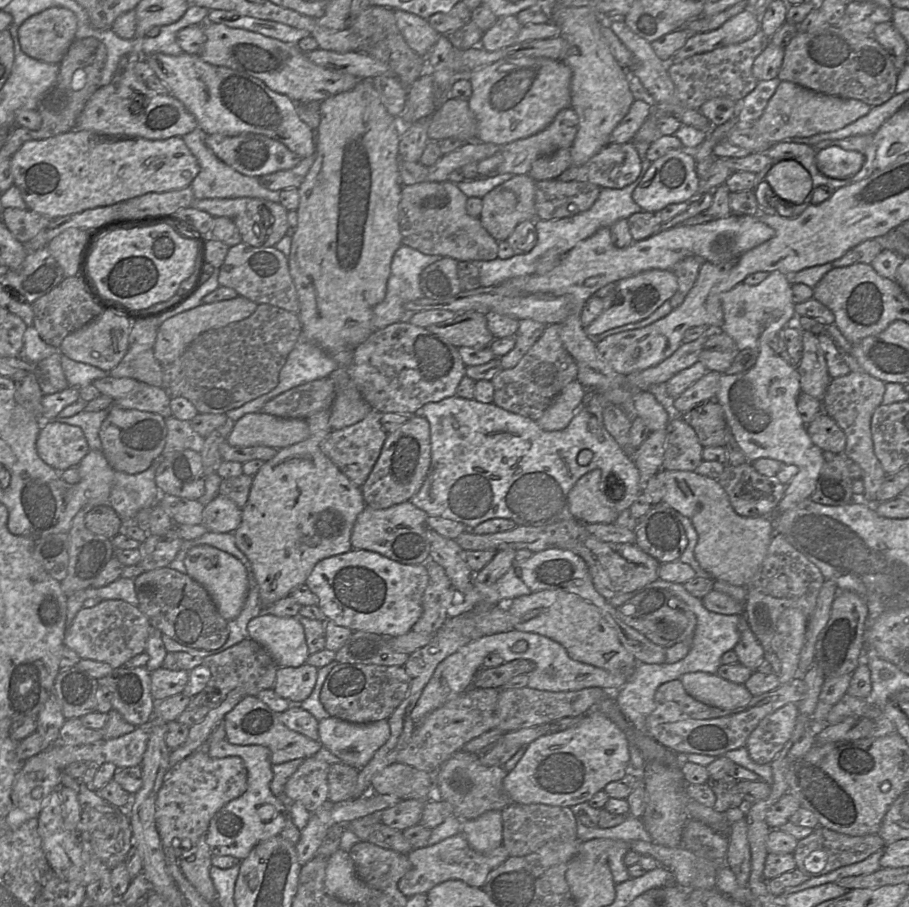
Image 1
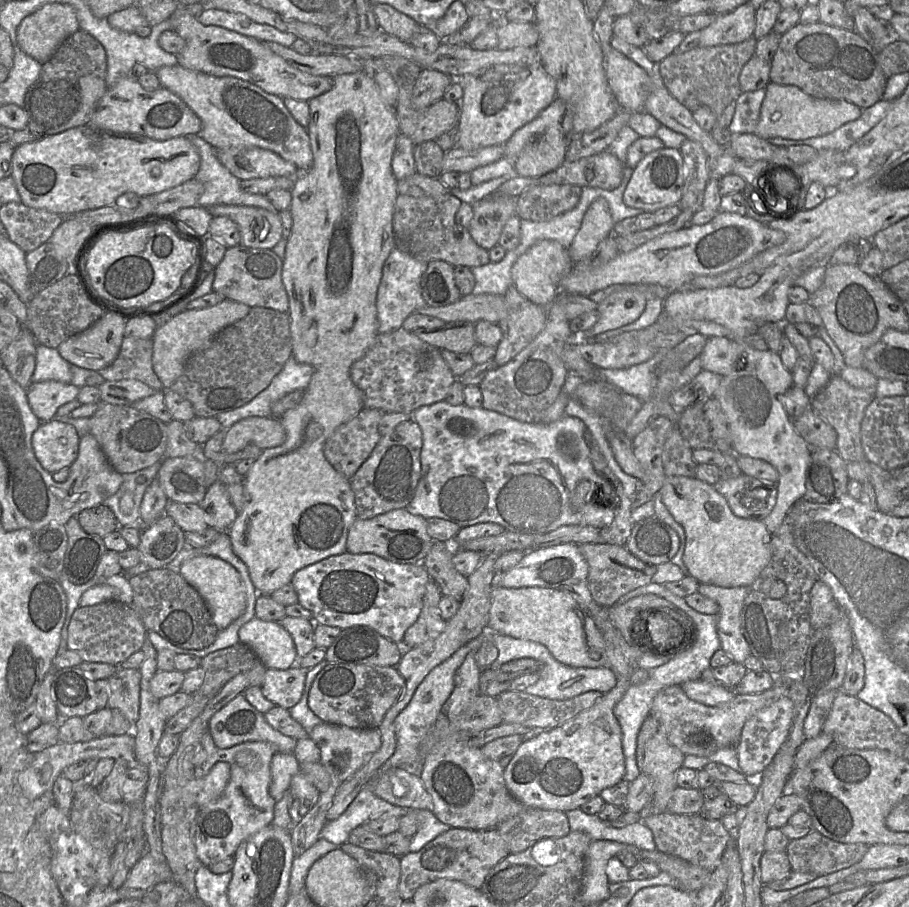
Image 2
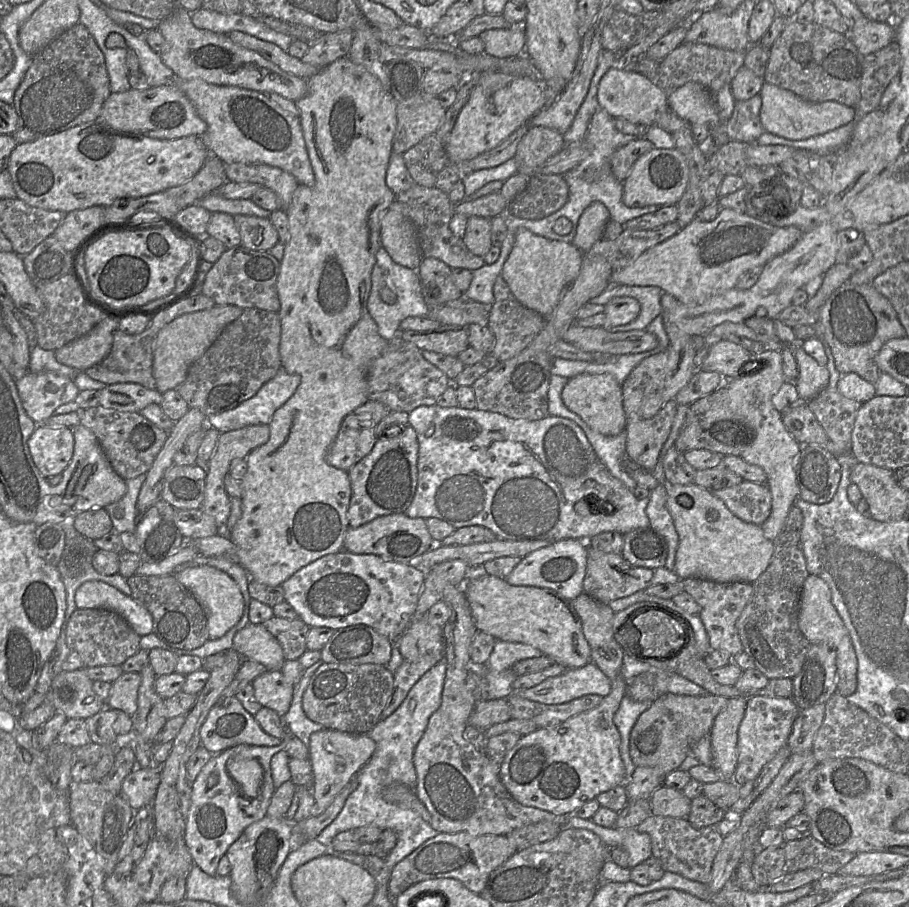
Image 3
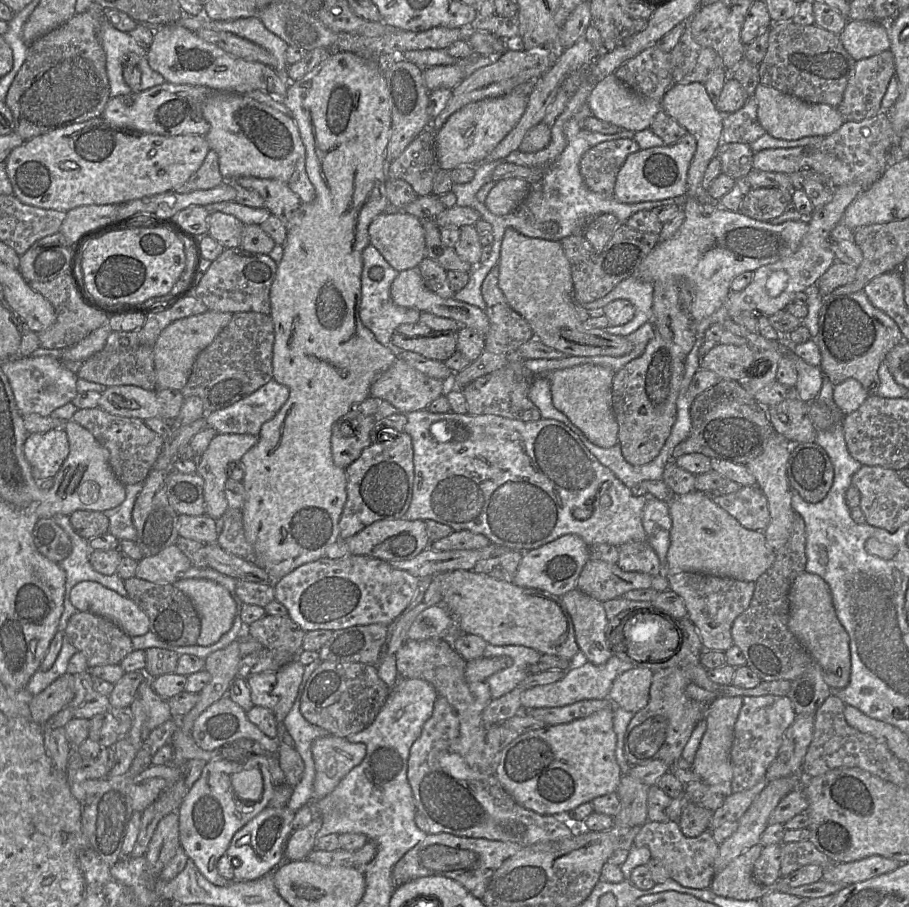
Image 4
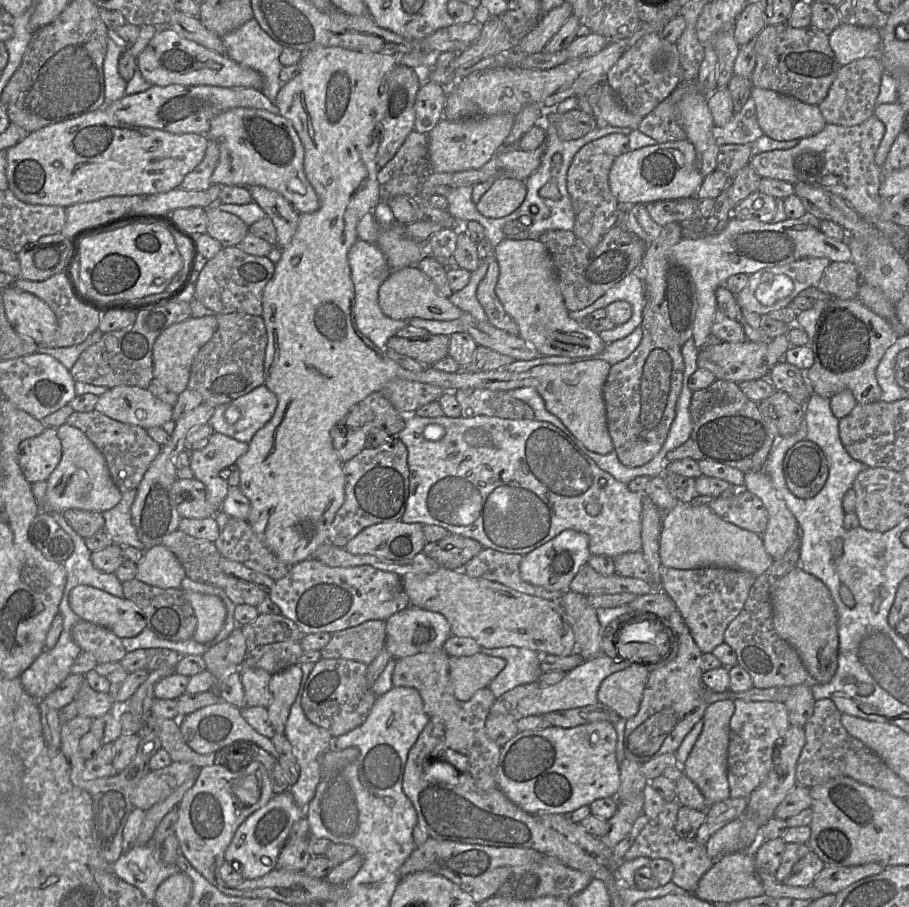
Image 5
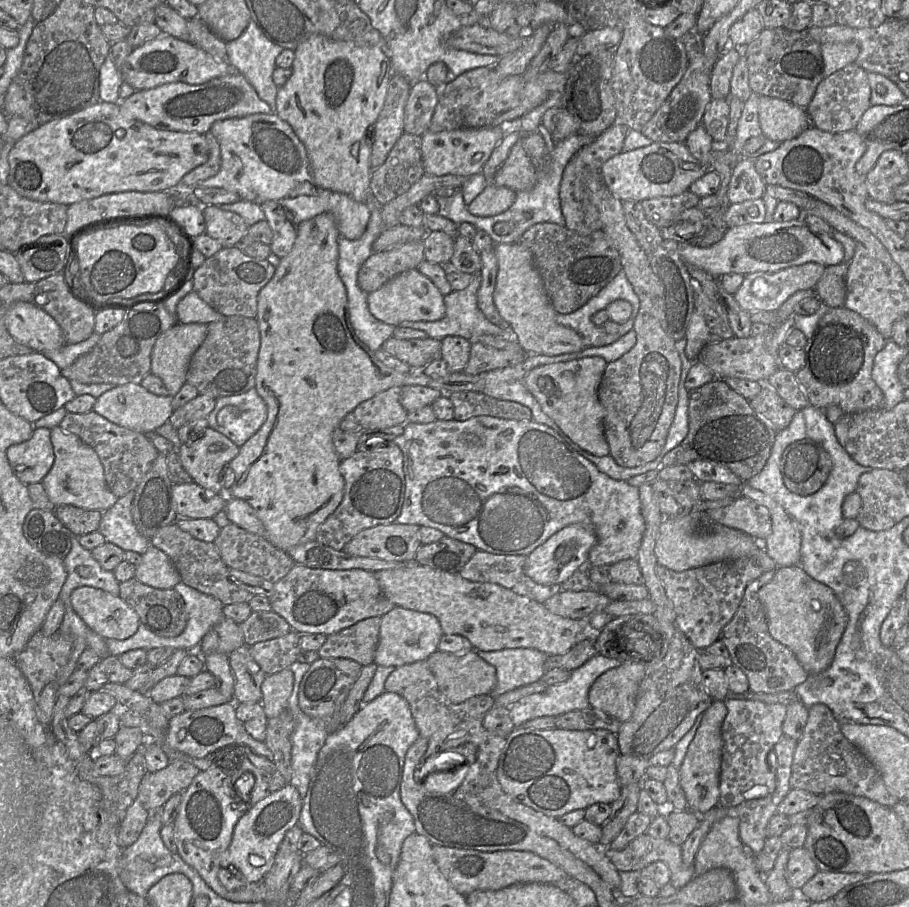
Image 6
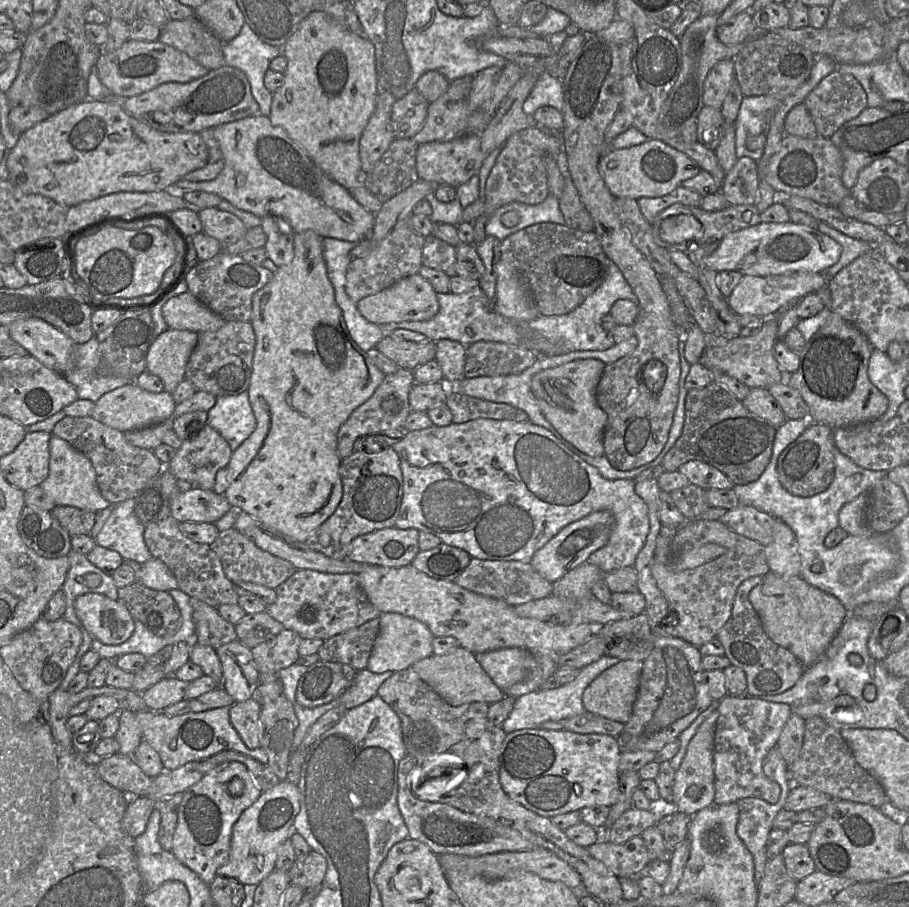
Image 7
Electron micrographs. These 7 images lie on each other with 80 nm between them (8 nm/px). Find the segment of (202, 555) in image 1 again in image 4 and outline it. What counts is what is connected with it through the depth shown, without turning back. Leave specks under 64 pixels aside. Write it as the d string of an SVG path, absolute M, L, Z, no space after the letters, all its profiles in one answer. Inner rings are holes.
M178 579L173 584L193 602L201 620L199 646L216 643L233 626L236 602L222 585L206 579Z

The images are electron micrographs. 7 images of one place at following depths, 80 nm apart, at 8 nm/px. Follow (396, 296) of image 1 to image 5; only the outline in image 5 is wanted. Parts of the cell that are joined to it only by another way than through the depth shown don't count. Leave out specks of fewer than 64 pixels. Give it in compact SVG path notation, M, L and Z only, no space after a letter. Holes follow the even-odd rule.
M357 240L348 252L351 279L354 285L355 305L353 315L358 330L384 353L390 337L408 326L409 320L395 320L386 316L378 303L378 291L381 284L389 277L392 270L379 247L375 244Z

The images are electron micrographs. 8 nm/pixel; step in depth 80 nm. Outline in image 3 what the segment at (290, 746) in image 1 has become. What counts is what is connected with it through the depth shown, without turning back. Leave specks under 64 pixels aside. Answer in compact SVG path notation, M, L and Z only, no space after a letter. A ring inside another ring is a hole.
M235 696L219 699L210 709L200 728L200 739L201 745L212 755L241 744L273 747L279 746L282 742L281 739L267 734Z

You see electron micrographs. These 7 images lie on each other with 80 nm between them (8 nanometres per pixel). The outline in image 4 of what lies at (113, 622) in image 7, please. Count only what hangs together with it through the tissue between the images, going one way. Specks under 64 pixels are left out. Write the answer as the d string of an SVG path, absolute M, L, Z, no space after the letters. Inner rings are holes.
M79 582L70 592L70 600L79 612L105 617L131 638L149 632L147 615L131 599L98 582Z

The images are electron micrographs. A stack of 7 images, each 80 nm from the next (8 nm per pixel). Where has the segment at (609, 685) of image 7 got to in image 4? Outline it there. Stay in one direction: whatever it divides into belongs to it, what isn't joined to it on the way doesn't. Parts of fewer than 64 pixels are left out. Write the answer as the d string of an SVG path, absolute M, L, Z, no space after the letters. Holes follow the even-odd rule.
M641 667L620 674L611 686L608 699L615 707L638 713L648 704L653 674L650 669Z

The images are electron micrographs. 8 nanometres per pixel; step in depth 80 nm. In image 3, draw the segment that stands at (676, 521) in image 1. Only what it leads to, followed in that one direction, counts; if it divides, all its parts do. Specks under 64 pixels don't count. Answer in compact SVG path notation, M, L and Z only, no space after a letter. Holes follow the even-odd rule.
M639 528L624 535L621 555L632 566L656 570L665 566L668 546L662 533Z

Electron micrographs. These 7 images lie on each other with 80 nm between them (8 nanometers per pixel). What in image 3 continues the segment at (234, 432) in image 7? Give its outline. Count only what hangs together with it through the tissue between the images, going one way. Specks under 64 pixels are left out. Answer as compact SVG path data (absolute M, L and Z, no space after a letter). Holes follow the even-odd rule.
M281 367L253 397L229 411L206 416L209 427L224 433L249 425L269 424L275 411L293 396L300 381L298 374L289 374Z

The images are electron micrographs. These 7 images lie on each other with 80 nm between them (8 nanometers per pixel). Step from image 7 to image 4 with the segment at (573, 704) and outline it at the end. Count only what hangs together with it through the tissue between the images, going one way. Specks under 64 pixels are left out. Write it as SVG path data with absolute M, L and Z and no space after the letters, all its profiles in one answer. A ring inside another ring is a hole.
M612 656L602 665L595 665L588 661L576 660L565 676L551 684L527 689L521 696L522 709L563 707L581 700L607 699L614 680L622 673L634 668L629 662Z

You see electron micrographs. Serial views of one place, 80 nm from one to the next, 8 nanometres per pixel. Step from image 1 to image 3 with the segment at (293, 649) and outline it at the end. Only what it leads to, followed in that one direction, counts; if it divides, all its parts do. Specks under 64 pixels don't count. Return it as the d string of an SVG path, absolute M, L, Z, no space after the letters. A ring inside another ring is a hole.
M250 623L241 629L234 637L232 649L243 659L262 664L268 671L281 671L286 661L281 645L262 624Z

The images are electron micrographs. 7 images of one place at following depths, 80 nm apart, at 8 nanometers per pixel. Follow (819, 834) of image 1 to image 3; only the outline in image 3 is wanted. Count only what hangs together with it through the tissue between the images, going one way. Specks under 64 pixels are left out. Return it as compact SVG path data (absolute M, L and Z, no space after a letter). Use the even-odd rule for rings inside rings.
M811 835L785 842L783 850L787 873L814 868L821 870L824 876L834 874L856 856L853 852L832 850Z

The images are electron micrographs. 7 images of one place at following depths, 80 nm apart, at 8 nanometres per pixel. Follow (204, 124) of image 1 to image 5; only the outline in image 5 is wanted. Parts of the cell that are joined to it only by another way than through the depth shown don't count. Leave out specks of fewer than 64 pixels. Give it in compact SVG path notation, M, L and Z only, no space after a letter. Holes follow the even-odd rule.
M233 108L215 116L208 131L207 140L215 139L219 144L219 159L211 176L212 185L263 186L280 193L299 214L315 212L319 198L304 171L304 147L292 123L279 114L255 108Z

